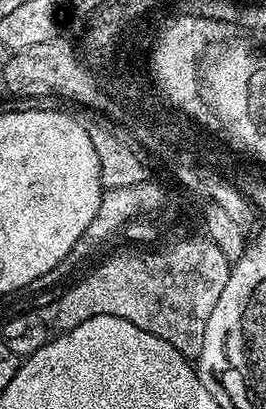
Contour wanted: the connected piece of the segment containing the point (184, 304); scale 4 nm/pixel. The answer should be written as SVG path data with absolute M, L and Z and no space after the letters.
M197 234L190 240L179 239L173 242L173 250L168 253L160 253L157 251L156 256L132 256L131 253L124 254L123 257L114 256L110 260L100 261L96 265L94 272L89 272L82 278L78 284L73 284L61 297L57 300L57 324L58 329L74 328L79 326L79 322L87 322L87 318L99 318L100 316L114 316L115 318L123 318L127 322L132 322L135 326L139 326L139 330L147 330L147 334L151 334L155 338L163 338L165 344L175 346L175 350L179 350L179 354L190 358L200 356L203 350L203 330L207 330L207 318L211 318L211 310L215 310L215 302L219 302L219 294L223 294L223 286L227 286L227 278L231 261L223 254L223 250L219 250L219 246L215 246L215 242L206 238L204 235Z

